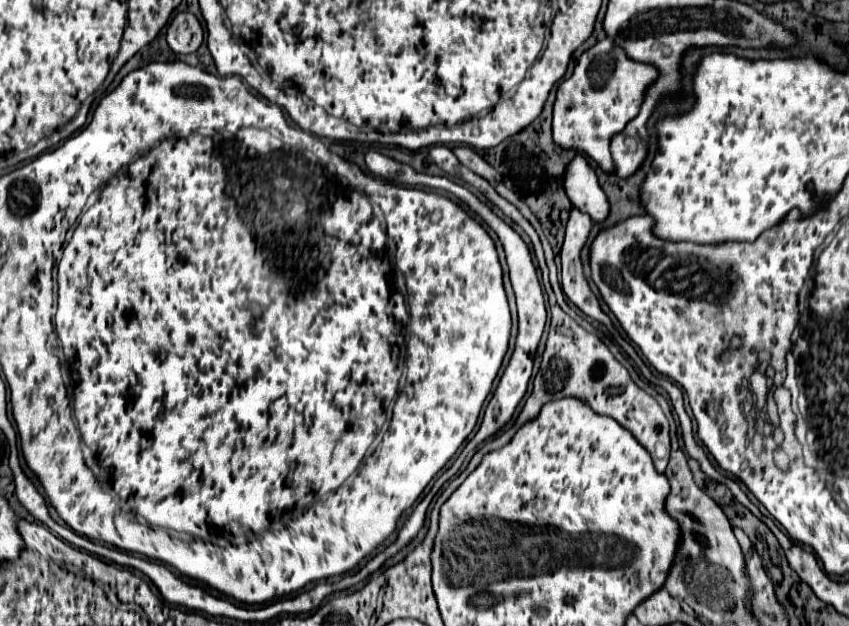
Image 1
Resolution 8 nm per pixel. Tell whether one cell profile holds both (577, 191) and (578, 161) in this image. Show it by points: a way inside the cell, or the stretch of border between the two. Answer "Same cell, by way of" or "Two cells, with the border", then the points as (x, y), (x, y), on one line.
Same cell, by way of (579, 176)

